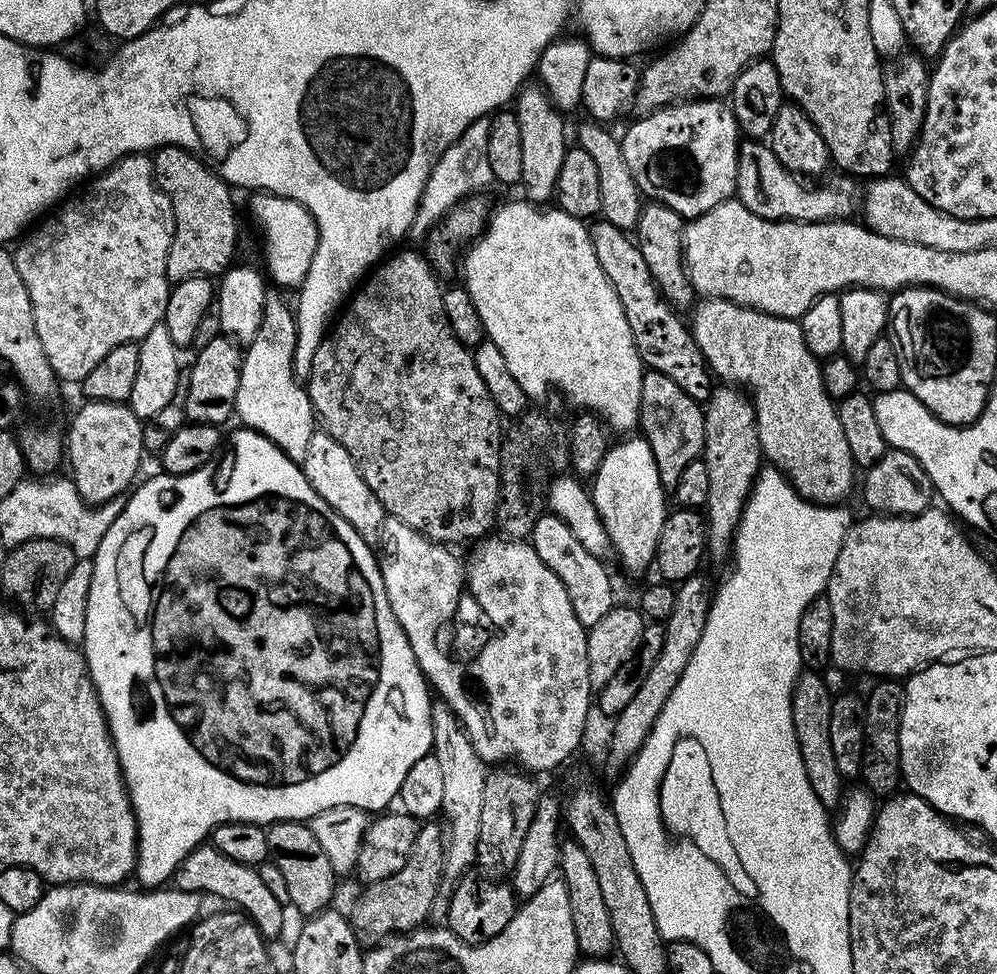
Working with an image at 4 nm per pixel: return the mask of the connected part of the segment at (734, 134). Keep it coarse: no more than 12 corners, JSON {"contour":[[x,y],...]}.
{"contour":[[723,99],[669,104],[619,146],[681,218],[733,199],[742,133]]}

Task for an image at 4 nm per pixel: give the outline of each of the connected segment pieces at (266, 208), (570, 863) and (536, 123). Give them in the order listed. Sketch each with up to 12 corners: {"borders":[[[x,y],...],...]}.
{"borders":[[[256,194],[267,275],[292,290],[320,235],[304,207]],[[560,845],[579,955],[611,957],[614,926],[586,850]],[[543,87],[514,97],[522,137],[523,195],[540,206],[556,194],[570,147]]]}

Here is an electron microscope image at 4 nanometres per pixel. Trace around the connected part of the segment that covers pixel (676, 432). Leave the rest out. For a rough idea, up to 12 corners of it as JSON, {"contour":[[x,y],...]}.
{"contour":[[642,378],[639,427],[665,489],[704,451],[704,408]]}

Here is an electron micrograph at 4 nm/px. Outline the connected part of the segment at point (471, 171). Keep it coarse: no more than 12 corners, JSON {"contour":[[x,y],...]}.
{"contour":[[487,119],[436,159],[416,224],[436,226],[494,177]]}

